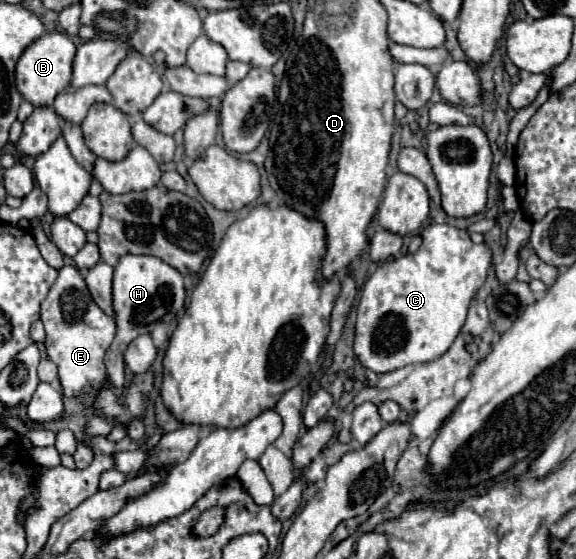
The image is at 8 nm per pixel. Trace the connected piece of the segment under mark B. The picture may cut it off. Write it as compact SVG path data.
M50 32L32 42L16 64L16 86L24 100L34 106L52 106L54 98L70 86L70 70L74 66L76 44L62 32Z

